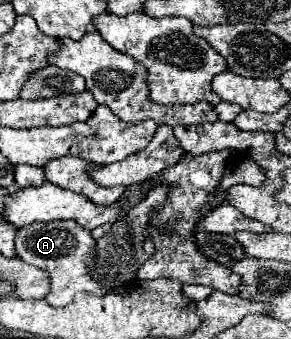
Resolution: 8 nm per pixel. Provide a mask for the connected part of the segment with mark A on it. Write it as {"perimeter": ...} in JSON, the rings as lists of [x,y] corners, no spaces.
{"perimeter":[[[54,220],[48,224],[34,222],[16,232],[16,256],[50,274],[50,292],[44,296],[50,306],[66,306],[78,292],[90,292],[96,296],[106,294],[90,276],[86,264],[86,258],[94,256],[94,244],[96,240],[92,238],[92,232],[80,226],[76,220]]]}

